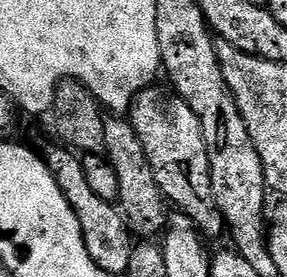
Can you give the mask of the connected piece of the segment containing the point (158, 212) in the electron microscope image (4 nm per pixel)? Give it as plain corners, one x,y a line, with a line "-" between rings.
108,118
104,121
103,155
108,157
110,166
118,174
118,207
128,221
129,228
140,238
152,238
155,232
165,231
170,215
164,195
160,192
158,182
154,179
154,170
150,170
150,161
146,159
146,150
134,130
131,119

